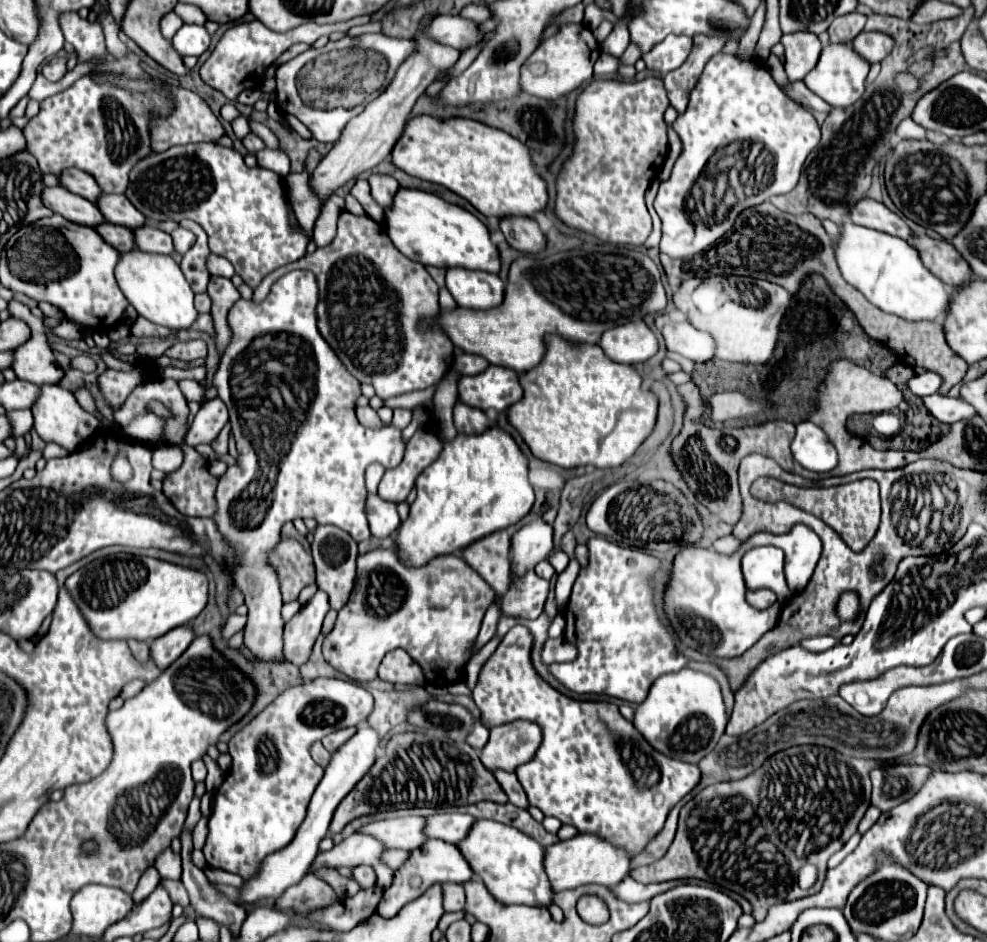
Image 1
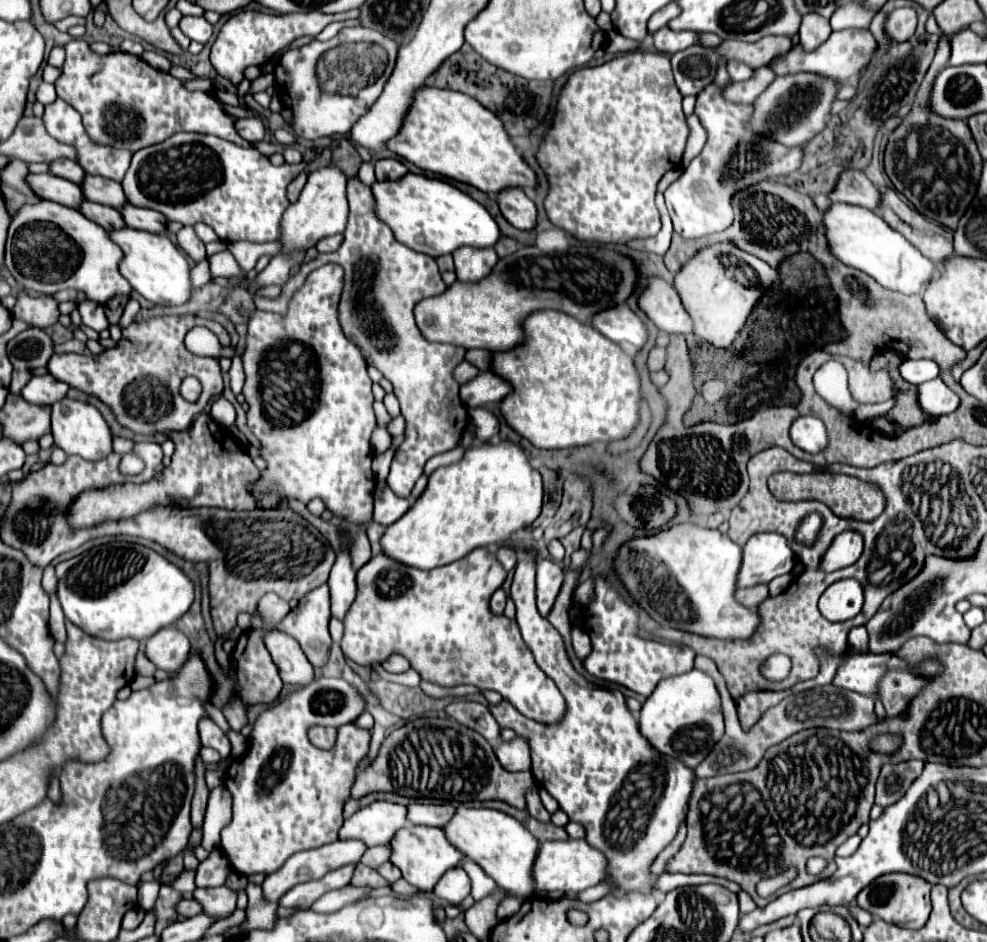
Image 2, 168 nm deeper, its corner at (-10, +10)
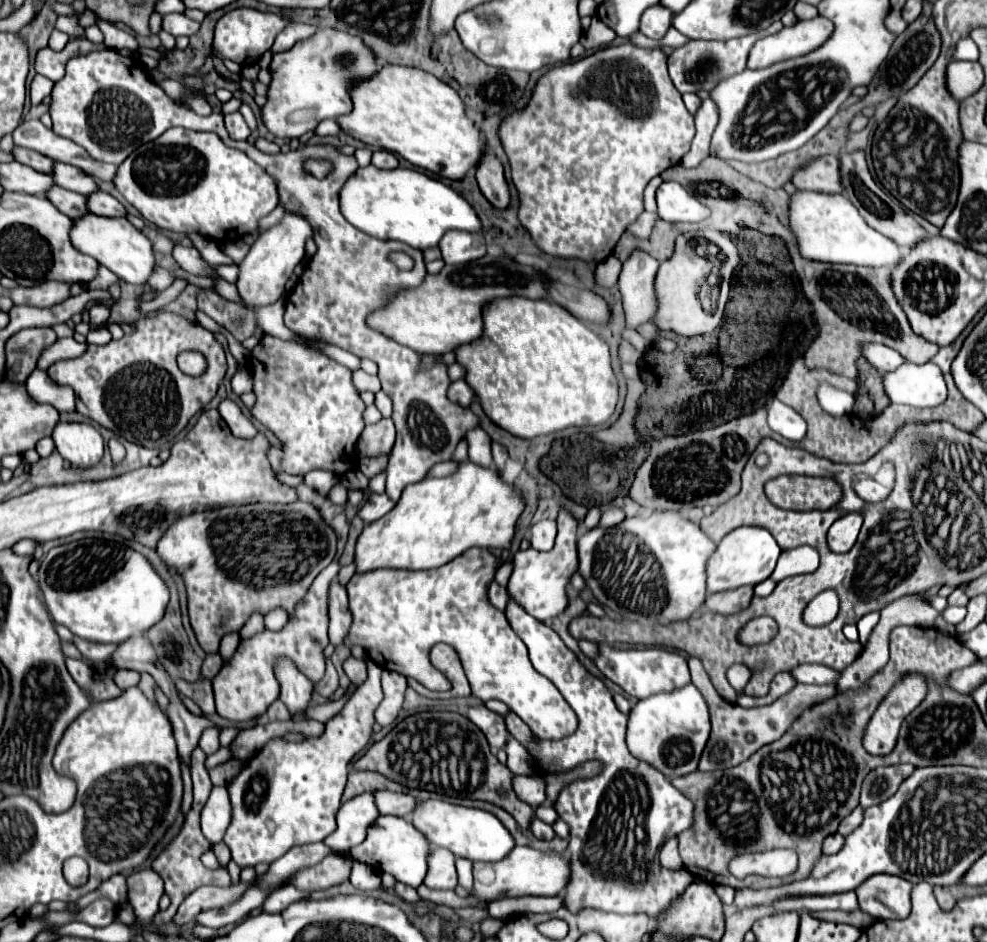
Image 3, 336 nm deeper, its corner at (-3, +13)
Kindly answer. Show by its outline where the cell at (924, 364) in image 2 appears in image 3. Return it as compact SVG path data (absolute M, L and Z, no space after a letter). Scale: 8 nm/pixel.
M865 342L865 344L861 344L859 350L861 350L861 356L867 358L867 362L871 366L875 366L879 372L881 370L895 370L903 362L899 352L883 346L883 344L877 344L877 342Z

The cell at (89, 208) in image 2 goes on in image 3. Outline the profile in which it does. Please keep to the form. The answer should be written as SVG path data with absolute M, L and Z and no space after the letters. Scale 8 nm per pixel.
M53 186L45 196L49 198L49 202L51 202L59 212L63 212L63 214L69 216L69 218L79 218L79 216L87 214L87 206L85 206L87 198L81 196L81 194L75 194L75 192L63 190L63 188L59 188L59 186Z

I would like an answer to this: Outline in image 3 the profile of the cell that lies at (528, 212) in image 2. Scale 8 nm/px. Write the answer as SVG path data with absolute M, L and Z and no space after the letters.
M485 150L477 164L477 182L483 192L483 196L495 206L495 208L507 208L509 204L509 188L503 176L503 166L501 162Z

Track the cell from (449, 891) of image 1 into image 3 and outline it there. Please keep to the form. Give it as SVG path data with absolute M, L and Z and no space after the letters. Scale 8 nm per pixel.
M431 848L427 856L427 876L425 886L435 890L453 890L457 886L457 872L455 872L455 856L445 848Z

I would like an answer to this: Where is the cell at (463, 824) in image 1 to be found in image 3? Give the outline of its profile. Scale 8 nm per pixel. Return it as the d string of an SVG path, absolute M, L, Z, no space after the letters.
M375 790L375 806L379 814L393 814L393 816L409 816L417 806L417 800L409 794L389 792L389 790Z

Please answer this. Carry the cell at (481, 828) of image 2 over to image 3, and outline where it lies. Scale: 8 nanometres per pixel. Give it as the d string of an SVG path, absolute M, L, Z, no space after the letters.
M435 798L419 802L411 812L411 824L429 840L431 846L447 848L455 856L467 858L471 862L497 862L515 848L513 836L505 830L505 826L501 826L501 822L493 814L485 810L455 806L444 799Z

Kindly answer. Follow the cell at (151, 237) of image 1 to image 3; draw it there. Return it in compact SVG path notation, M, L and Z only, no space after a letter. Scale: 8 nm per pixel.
M101 190L87 196L87 210L99 216L125 216L125 208L121 206L121 202Z

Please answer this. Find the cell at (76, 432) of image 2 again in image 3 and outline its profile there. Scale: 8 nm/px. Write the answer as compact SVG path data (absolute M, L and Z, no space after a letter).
M59 422L53 440L57 452L71 464L81 470L93 468L103 458L103 438L89 424L65 424Z

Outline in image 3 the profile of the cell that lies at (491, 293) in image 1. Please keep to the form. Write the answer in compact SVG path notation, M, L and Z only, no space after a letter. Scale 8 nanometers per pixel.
M449 230L443 234L439 250L445 264L463 264L485 256L485 240L481 232Z

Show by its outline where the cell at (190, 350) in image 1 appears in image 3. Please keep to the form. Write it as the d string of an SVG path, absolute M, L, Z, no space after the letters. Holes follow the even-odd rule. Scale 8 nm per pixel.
M159 312L153 318L137 320L135 326L137 332L131 336L123 336L121 340L111 340L105 346L87 344L85 354L51 364L47 374L53 382L71 386L77 392L77 412L81 412L83 416L95 420L107 430L113 430L117 436L123 436L133 444L145 448L161 448L169 444L189 424L189 420L215 398L217 388L227 372L227 360L221 344L213 338L209 330L205 330L201 324L191 324L181 316ZM183 350L199 350L201 354L205 354L209 366L203 376L191 378L179 370L177 354Z

